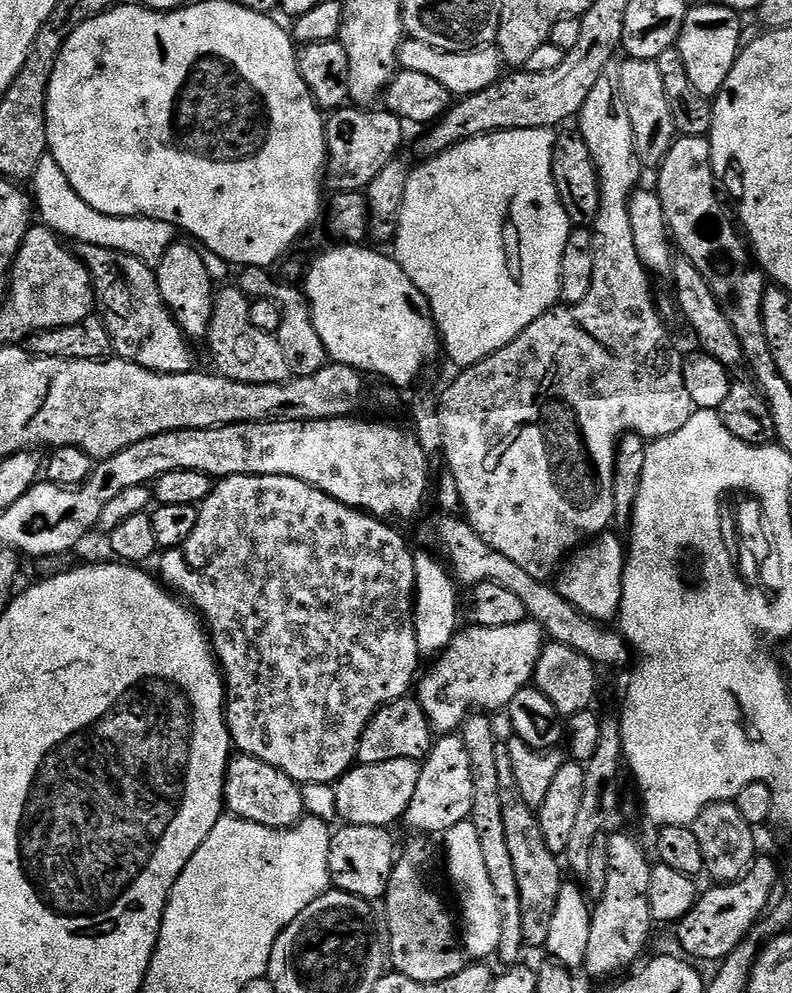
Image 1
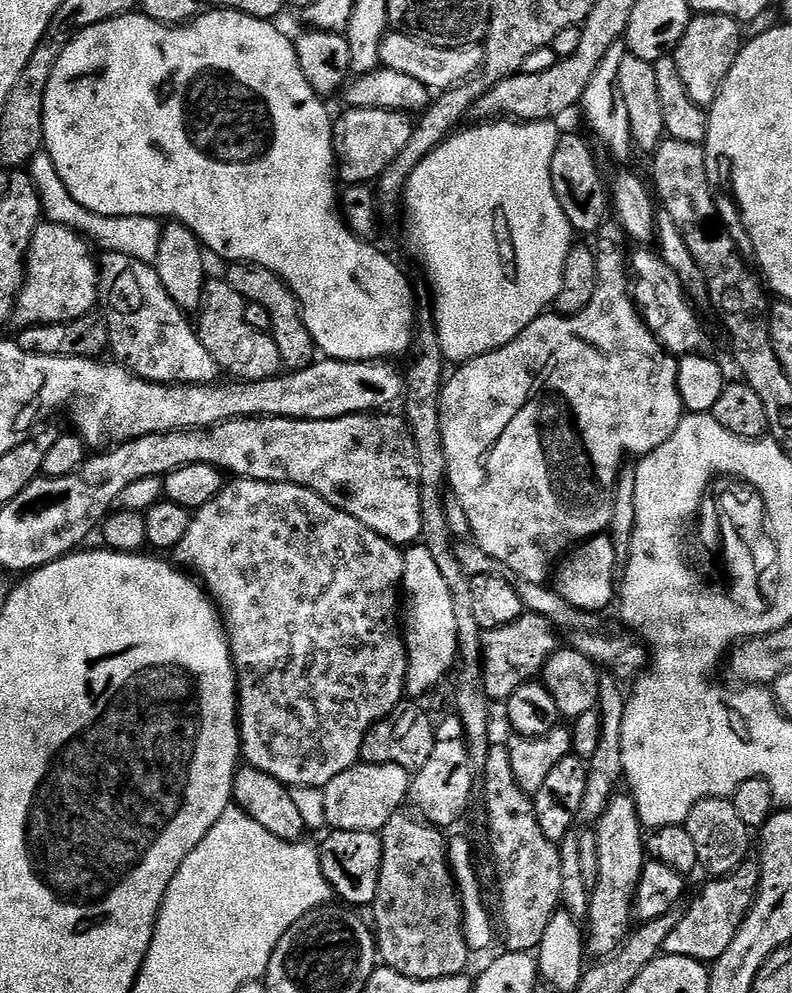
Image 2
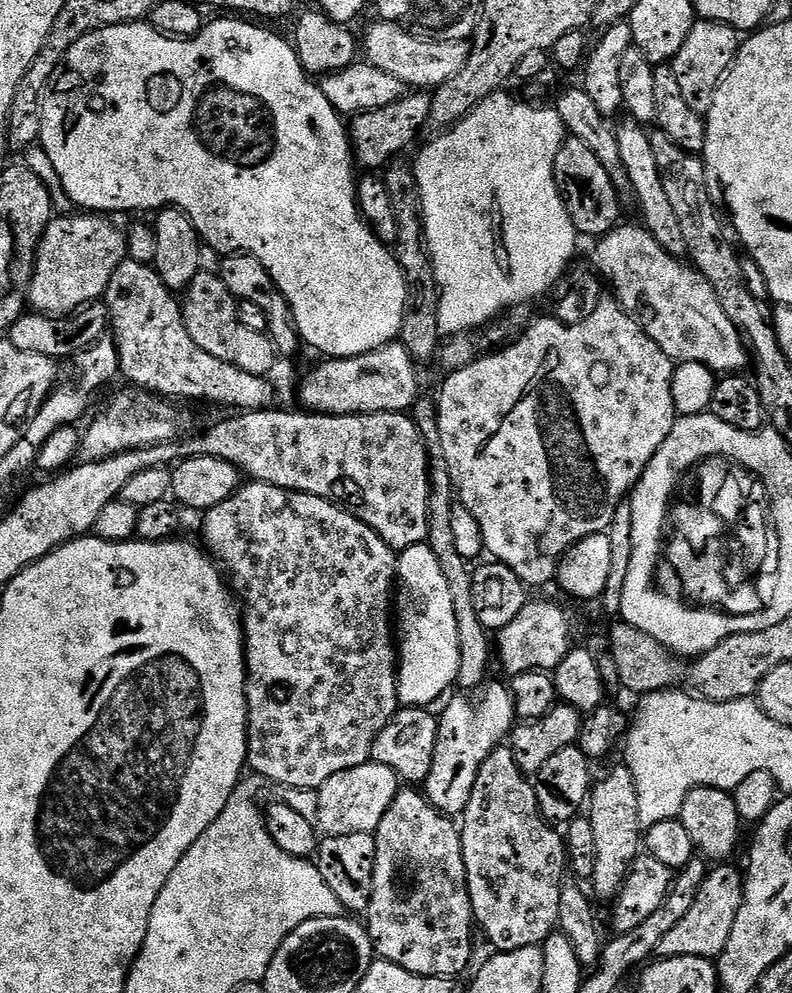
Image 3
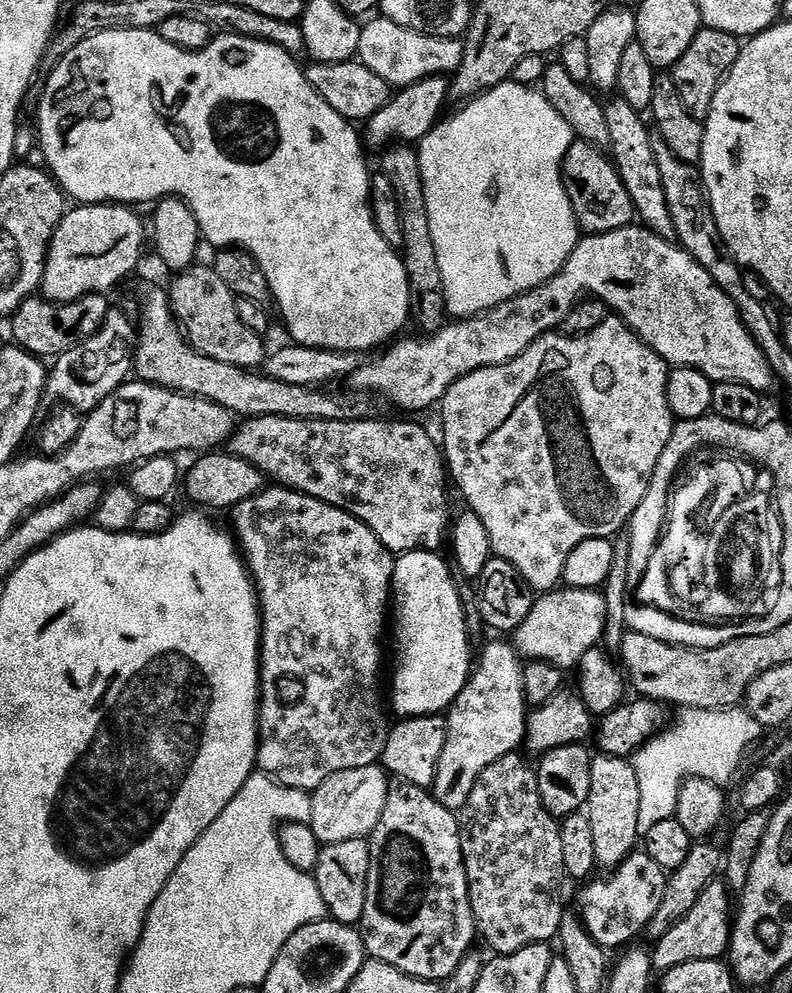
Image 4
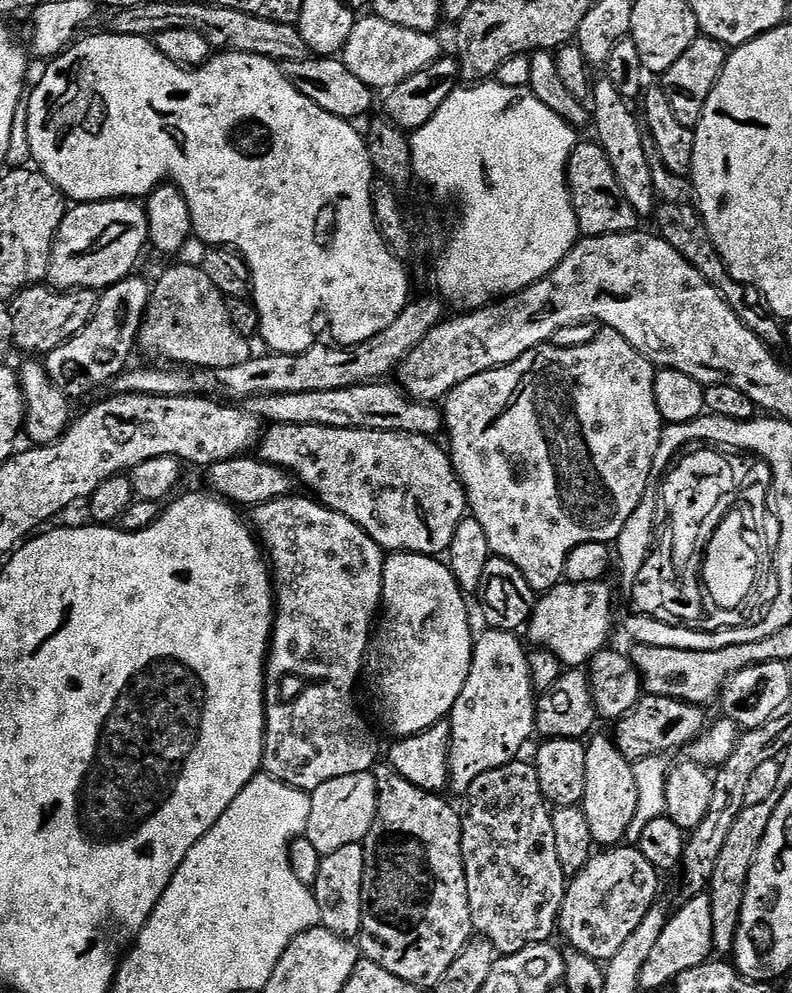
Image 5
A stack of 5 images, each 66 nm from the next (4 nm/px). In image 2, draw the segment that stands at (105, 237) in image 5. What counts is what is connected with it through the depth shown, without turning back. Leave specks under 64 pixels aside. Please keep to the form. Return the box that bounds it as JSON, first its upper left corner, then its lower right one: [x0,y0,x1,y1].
[11,222,100,329]

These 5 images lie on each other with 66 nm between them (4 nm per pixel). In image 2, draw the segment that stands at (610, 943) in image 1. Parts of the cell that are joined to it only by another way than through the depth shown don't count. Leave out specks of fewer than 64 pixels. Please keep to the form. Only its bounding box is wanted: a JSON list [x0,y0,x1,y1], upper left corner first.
[586,795,646,957]

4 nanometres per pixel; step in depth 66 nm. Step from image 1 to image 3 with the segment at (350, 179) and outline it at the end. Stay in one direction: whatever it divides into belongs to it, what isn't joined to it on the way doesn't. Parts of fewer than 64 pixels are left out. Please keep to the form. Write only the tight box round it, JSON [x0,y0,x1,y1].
[350,90,431,170]

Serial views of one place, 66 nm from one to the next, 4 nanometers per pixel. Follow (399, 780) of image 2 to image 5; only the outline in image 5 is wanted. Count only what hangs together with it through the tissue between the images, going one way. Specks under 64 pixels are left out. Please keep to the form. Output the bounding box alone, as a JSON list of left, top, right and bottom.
[304,772,378,857]

